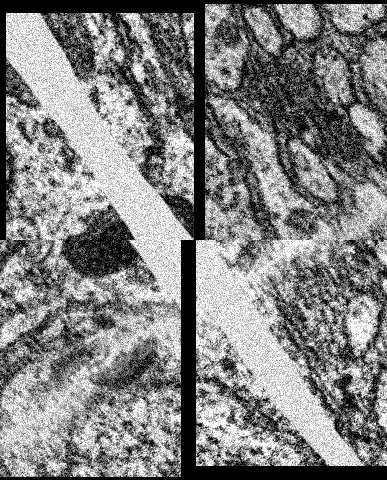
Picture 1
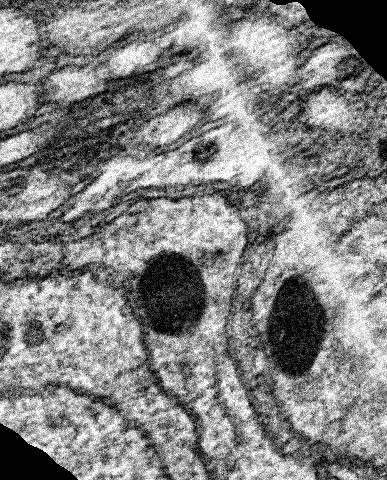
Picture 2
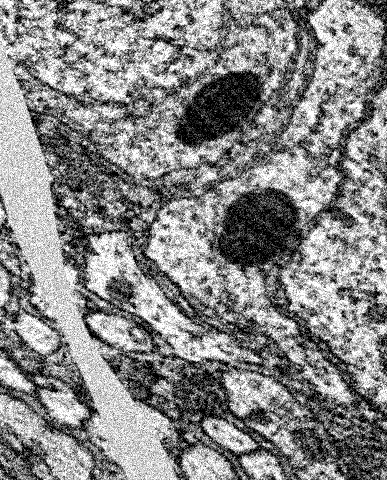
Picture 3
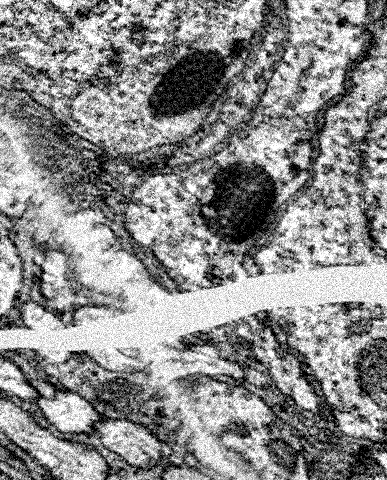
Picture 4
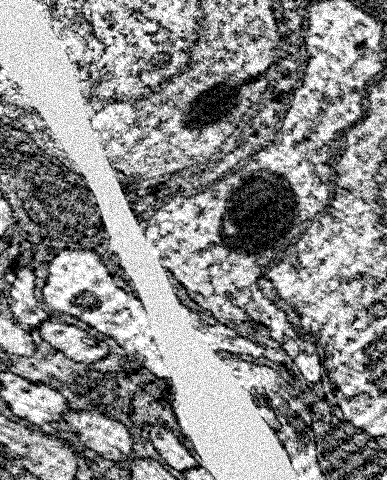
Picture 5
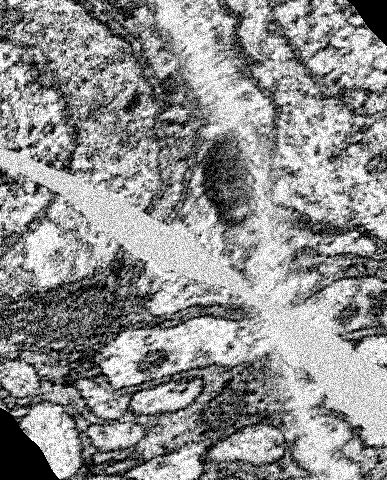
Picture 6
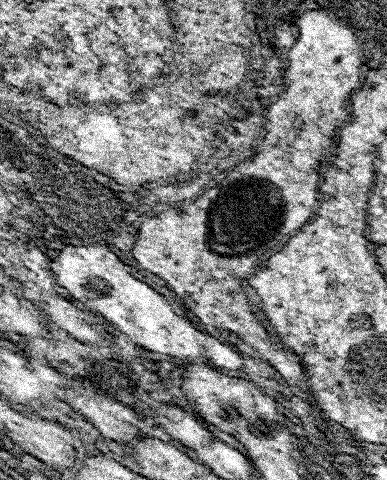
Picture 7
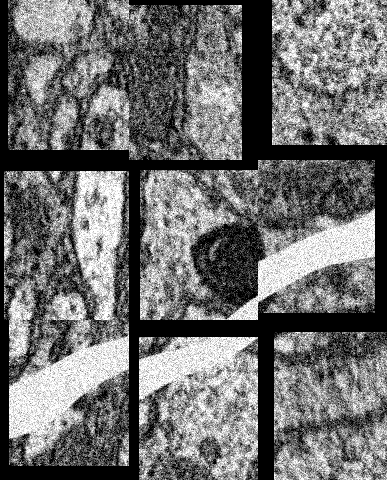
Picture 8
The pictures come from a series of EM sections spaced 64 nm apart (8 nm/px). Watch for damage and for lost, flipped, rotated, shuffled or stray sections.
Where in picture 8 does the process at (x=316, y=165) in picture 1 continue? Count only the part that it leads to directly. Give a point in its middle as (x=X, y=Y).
(x=62, y=131)

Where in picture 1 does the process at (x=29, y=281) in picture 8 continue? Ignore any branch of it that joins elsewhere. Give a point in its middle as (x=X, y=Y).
(x=262, y=26)

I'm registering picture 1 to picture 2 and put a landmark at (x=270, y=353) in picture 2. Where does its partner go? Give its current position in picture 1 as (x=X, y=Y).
(x=67, y=353)

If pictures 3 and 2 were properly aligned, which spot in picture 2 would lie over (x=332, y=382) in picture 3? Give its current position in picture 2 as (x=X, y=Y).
(x=6, y=257)

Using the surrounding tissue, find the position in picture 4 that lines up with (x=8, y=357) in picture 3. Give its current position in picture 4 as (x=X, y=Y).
(x=23, y=370)

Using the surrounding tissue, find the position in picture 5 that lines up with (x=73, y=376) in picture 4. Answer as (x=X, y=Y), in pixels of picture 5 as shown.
(x=48, y=371)

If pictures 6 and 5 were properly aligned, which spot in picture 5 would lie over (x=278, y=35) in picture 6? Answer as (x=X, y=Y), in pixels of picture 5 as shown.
(x=380, y=152)

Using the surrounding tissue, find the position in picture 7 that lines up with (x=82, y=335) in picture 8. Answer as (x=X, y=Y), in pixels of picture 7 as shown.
(x=249, y=398)

